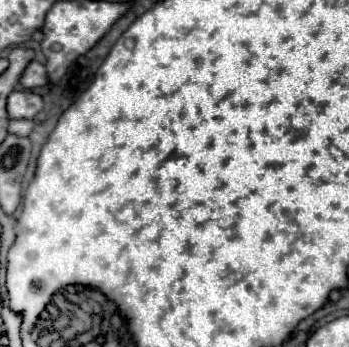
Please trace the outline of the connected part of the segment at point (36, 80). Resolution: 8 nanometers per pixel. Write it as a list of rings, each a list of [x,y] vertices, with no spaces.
[[[31,61],[29,67],[25,69],[23,77],[21,77],[21,87],[23,89],[35,89],[35,87],[43,87],[47,85],[47,71],[45,71],[45,65],[41,65],[39,61]]]

